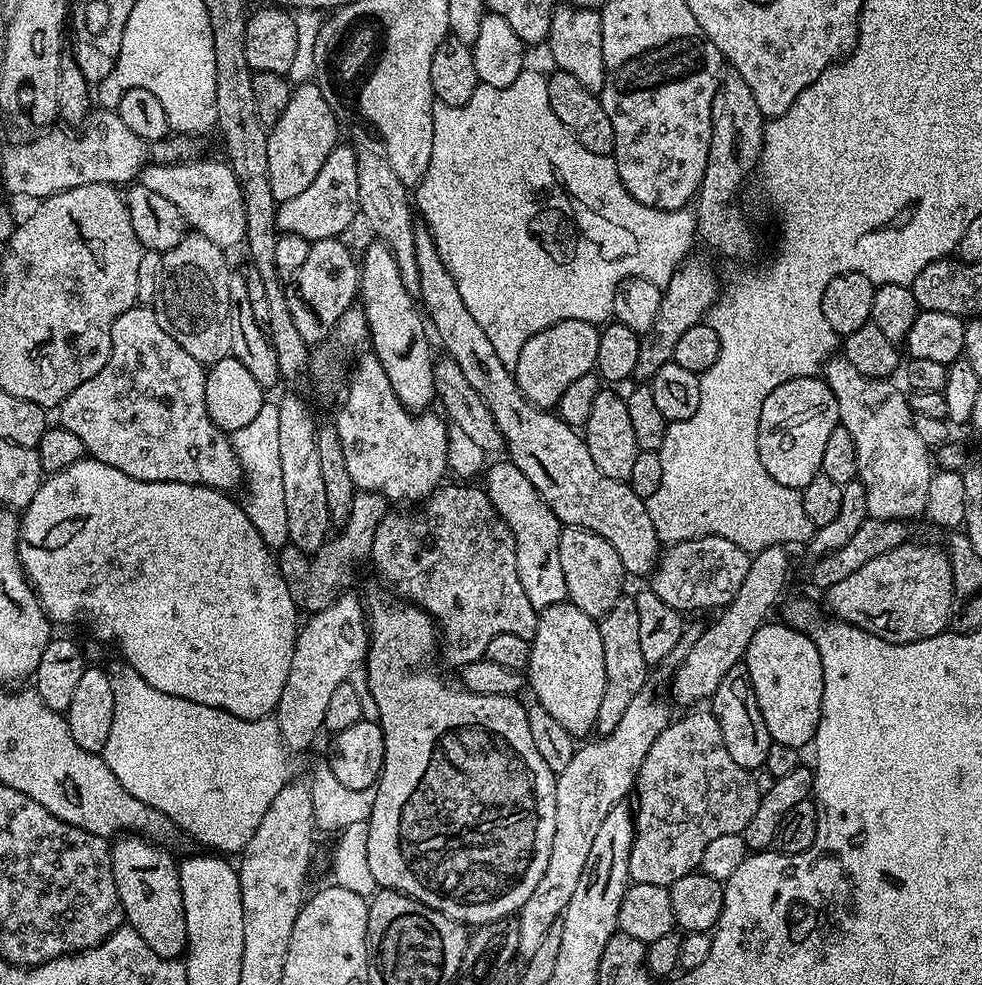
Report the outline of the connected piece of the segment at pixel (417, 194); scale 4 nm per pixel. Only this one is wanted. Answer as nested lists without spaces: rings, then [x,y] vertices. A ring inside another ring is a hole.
[[[525,70],[520,79],[505,88],[495,88],[489,84],[481,84],[474,90],[470,102],[463,106],[446,106],[440,104],[433,107],[434,114],[434,150],[430,150],[430,166],[426,166],[426,174],[414,192],[414,208],[434,238],[434,246],[438,246],[438,254],[446,264],[446,270],[454,278],[458,286],[458,294],[462,294],[462,302],[466,302],[466,310],[474,317],[474,322],[486,330],[486,338],[494,346],[498,358],[508,368],[513,369],[518,362],[522,346],[539,331],[546,330],[554,323],[564,319],[578,319],[593,326],[603,325],[613,319],[614,290],[618,290],[618,282],[633,276],[646,278],[646,282],[654,282],[654,286],[663,289],[674,278],[680,265],[689,259],[688,251],[692,243],[697,243],[698,229],[695,211],[679,208],[673,212],[658,210],[638,202],[628,193],[626,186],[618,178],[618,166],[612,156],[593,154],[586,150],[574,134],[554,114],[554,106],[550,106],[548,81],[545,73]]]

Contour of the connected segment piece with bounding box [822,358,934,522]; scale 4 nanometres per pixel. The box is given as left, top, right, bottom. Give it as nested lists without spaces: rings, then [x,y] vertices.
[[[843,358],[829,359],[822,369],[822,379],[828,383],[838,402],[840,424],[846,430],[850,430],[850,438],[854,438],[854,448],[858,450],[856,475],[864,483],[869,517],[874,520],[905,522],[911,521],[911,516],[919,517],[926,506],[926,494],[930,490],[934,460],[933,457],[932,460],[928,457],[931,455],[926,442],[922,442],[922,437],[914,430],[914,413],[909,397],[903,396],[892,385],[891,379],[866,378],[858,374],[858,370],[854,370],[854,366],[850,366],[850,362]]]

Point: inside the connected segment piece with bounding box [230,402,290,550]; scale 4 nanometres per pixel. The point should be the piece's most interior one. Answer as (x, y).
(257, 444)

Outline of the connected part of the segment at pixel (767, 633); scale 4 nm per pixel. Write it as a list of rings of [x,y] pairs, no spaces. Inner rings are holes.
[[[766,622],[750,638],[742,663],[750,670],[750,682],[758,698],[758,710],[762,710],[762,722],[770,730],[773,743],[803,749],[816,739],[822,710],[822,658],[818,646],[791,624]]]

